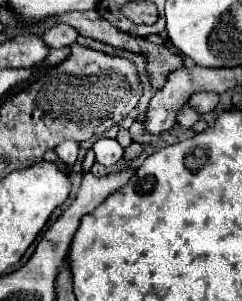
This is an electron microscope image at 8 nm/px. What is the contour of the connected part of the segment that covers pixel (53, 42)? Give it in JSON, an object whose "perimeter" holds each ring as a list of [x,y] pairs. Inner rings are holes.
{"perimeter":[[[55,24],[41,34],[41,40],[47,44],[47,48],[65,48],[71,46],[77,40],[77,36],[79,34],[75,32],[75,28],[67,24]]]}

